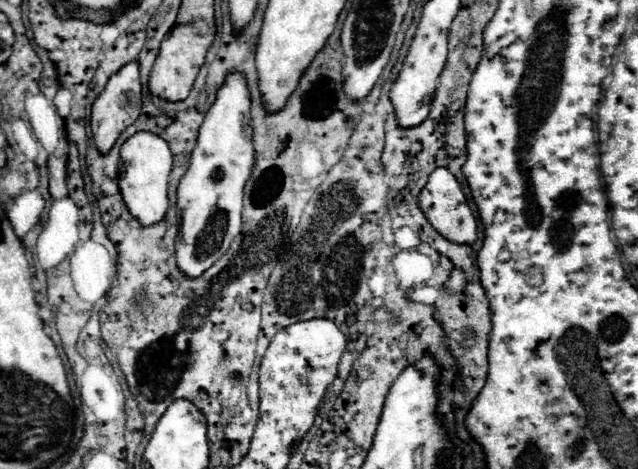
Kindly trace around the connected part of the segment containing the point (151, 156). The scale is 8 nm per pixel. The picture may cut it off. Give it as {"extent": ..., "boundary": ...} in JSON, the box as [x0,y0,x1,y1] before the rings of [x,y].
{"extent":[118,132,172,226],"boundary":[[[136,132],[132,138],[128,138],[120,150],[120,174],[118,174],[118,186],[122,190],[124,202],[130,210],[130,214],[142,224],[152,226],[164,220],[168,210],[168,176],[172,170],[172,152],[168,144],[150,132]]]}

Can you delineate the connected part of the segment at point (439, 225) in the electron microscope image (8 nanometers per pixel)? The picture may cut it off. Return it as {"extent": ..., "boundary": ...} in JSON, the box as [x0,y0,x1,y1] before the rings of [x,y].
{"extent":[418,168,476,244],"boundary":[[[436,168],[430,178],[428,184],[424,186],[424,190],[420,192],[420,200],[418,200],[422,212],[426,214],[426,218],[430,220],[430,224],[448,240],[456,242],[456,244],[470,244],[476,240],[476,218],[466,202],[466,196],[460,188],[460,182],[452,176],[452,172],[448,168]]]}

